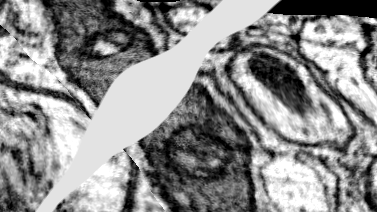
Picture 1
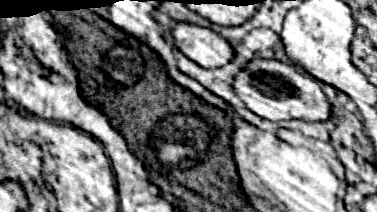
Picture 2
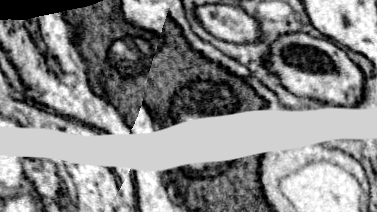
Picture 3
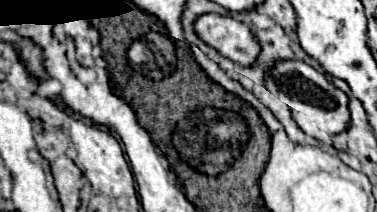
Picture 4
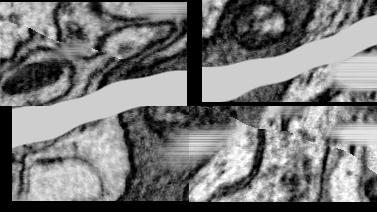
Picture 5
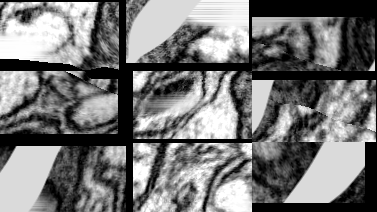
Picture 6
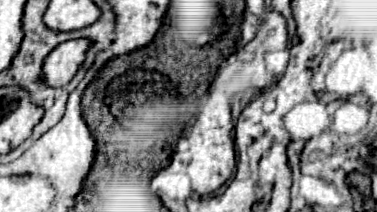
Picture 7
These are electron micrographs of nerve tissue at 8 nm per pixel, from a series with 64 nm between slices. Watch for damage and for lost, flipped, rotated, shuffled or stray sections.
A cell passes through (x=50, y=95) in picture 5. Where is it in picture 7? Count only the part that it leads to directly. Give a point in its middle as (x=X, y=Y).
(x=0, y=122)

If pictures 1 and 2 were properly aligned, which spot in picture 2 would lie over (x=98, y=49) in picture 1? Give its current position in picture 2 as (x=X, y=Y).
(x=114, y=82)

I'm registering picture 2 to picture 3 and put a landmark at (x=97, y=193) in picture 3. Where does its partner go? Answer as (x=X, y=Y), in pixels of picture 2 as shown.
(x=86, y=167)

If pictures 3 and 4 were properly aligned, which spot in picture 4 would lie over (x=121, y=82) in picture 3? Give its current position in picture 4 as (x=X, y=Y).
(x=138, y=87)

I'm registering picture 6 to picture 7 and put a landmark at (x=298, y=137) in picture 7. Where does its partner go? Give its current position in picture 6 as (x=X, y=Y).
(x=228, y=157)

